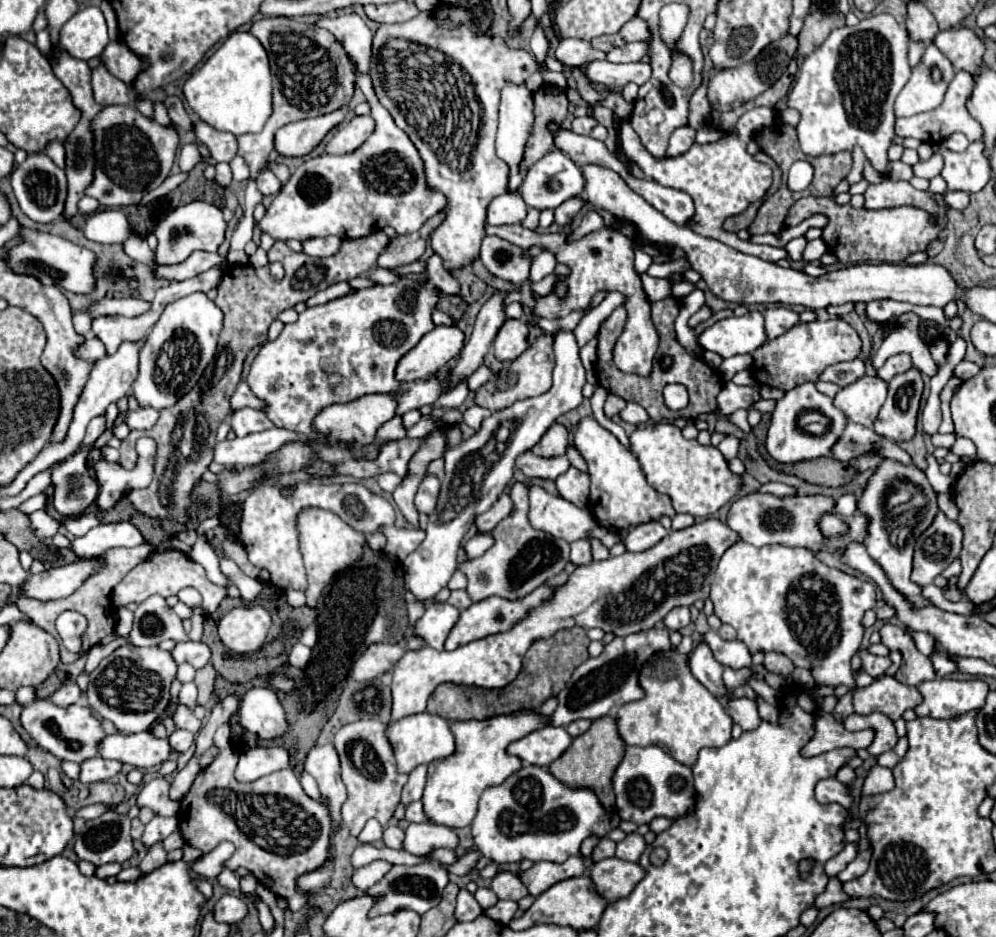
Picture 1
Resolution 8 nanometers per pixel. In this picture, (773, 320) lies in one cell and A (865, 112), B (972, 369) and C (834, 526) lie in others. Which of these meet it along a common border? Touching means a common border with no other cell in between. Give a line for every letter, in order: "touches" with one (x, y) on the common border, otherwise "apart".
A: apart
B: apart
C: apart

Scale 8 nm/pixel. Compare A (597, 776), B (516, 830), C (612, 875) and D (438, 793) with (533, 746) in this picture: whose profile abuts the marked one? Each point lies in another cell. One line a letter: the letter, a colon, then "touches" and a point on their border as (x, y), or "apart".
A: touches (562, 753)
B: touches (535, 765)
C: apart
D: touches (522, 737)

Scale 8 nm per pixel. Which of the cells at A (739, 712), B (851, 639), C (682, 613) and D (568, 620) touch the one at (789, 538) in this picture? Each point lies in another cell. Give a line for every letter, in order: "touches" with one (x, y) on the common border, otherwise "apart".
A: apart
B: touches (777, 544)
C: apart
D: touches (733, 529)

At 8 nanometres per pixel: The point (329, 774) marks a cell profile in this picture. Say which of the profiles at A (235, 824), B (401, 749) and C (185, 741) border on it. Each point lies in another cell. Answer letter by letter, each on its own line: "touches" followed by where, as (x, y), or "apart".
A: touches (329, 814)
B: apart
C: apart

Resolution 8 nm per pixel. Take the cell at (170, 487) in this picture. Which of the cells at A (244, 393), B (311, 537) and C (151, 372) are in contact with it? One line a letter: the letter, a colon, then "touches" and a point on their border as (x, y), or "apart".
A: touches (231, 395)
B: apart
C: touches (208, 363)

